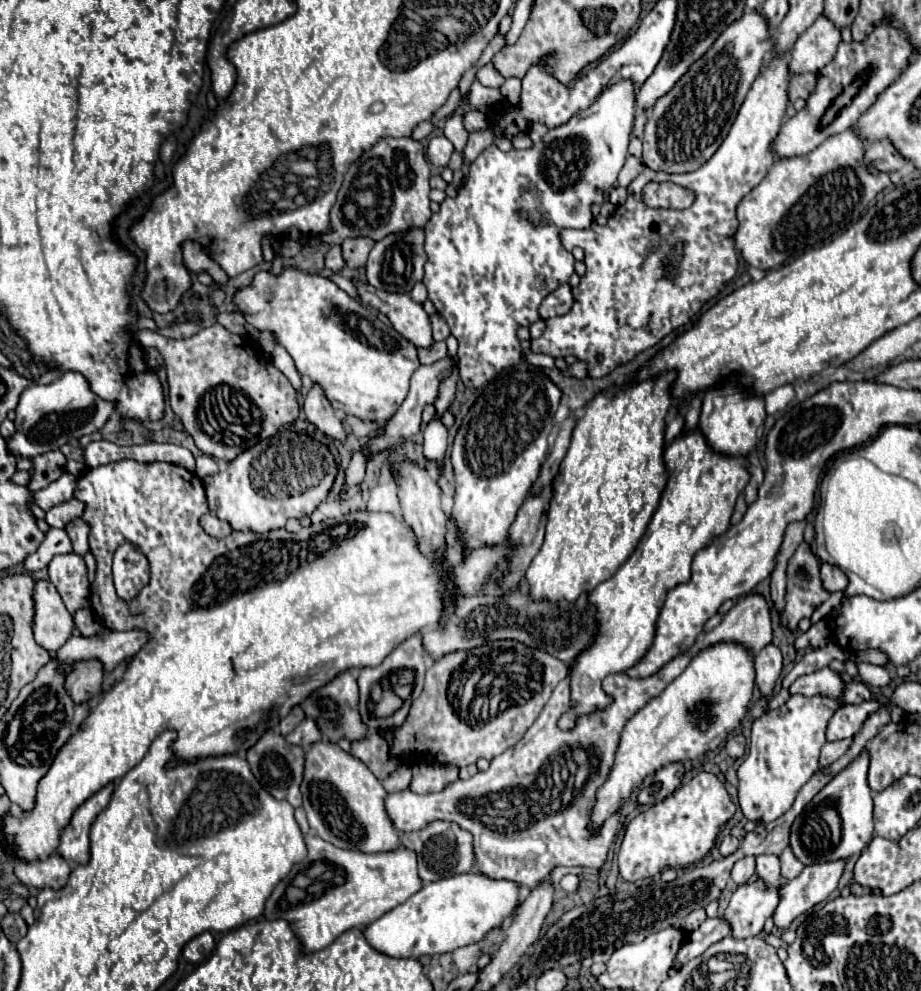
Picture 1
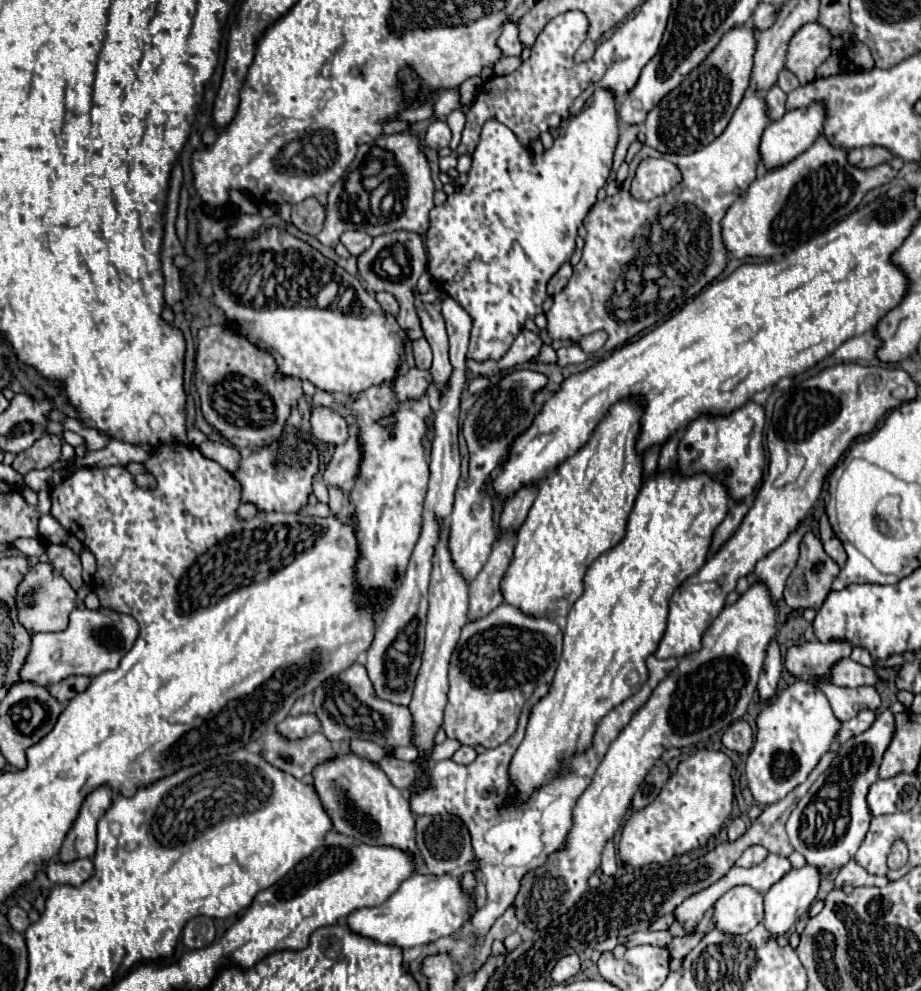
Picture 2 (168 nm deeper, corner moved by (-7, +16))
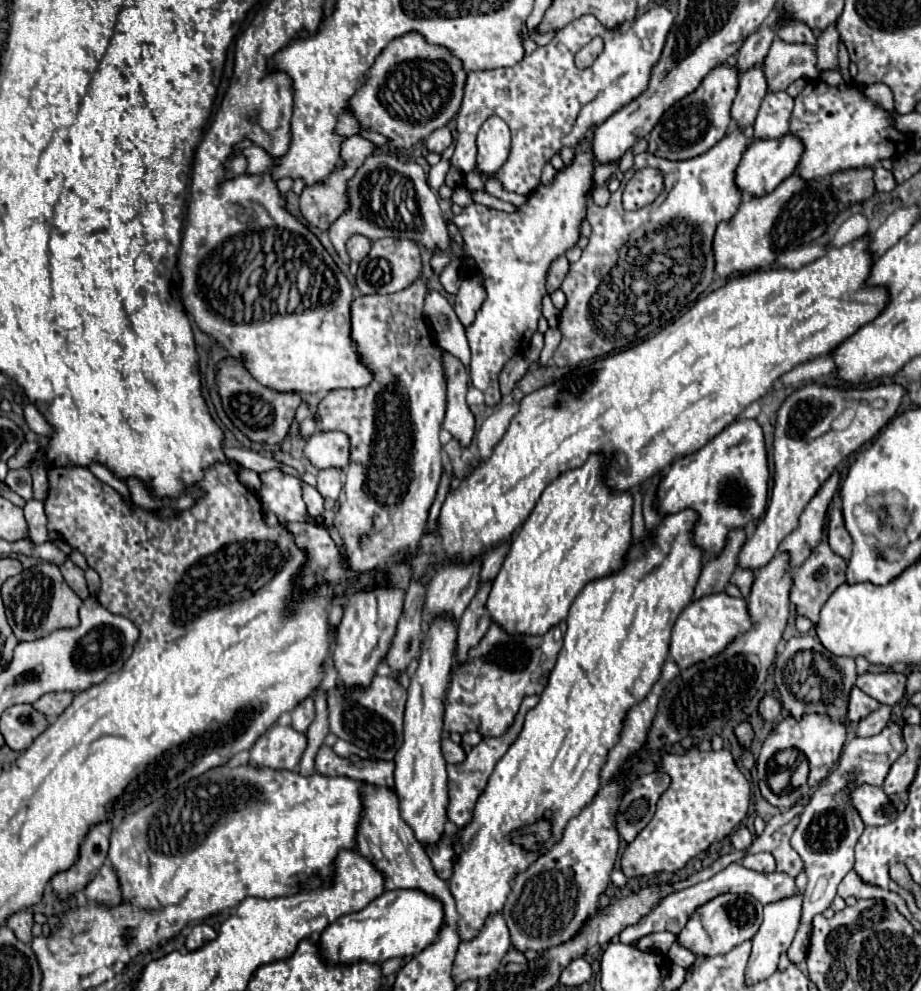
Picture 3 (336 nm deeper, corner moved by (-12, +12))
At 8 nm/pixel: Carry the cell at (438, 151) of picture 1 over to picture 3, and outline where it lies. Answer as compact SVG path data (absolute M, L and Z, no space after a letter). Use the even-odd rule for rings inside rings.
M437 128L435 132L431 132L429 138L425 140L425 146L427 146L429 152L437 152L437 154L447 150L451 146L451 132L449 132L449 128Z

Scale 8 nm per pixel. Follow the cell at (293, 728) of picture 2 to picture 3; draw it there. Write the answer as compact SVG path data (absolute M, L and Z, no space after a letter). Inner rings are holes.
M275 724L251 748L251 764L269 766L275 770L297 768L307 748L307 736L291 726Z

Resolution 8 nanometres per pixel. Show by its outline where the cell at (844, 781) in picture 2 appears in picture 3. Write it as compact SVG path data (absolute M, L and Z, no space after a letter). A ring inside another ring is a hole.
M891 722L881 734L869 736L869 738L853 738L845 744L843 754L839 758L839 764L829 772L829 776L823 780L823 784L815 790L811 796L811 802L801 814L799 826L795 828L791 836L791 846L797 850L801 860L805 862L807 872L807 888L803 898L803 918L799 932L793 938L793 944L789 946L787 954L791 962L801 962L807 956L807 944L811 936L811 920L815 914L821 914L825 908L829 908L831 900L835 898L837 886L843 880L843 876L853 870L855 864L855 844L859 836L865 830L865 824L859 816L859 812L851 804L851 790L863 784L881 786L891 764L905 752L905 740L901 734L901 726L897 722Z

